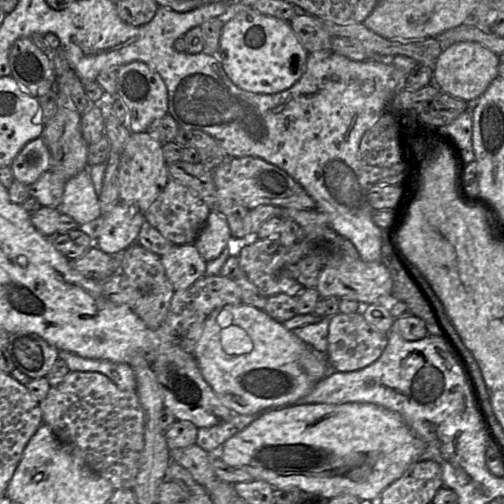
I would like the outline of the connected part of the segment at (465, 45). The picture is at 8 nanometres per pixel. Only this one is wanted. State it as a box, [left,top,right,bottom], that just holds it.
[433,42,499,105]

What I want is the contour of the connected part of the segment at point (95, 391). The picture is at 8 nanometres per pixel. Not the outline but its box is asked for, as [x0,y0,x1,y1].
[40,371,145,489]

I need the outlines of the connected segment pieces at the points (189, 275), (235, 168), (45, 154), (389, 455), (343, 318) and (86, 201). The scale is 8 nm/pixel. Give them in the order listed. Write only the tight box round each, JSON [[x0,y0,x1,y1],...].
[[161,244,207,291],[213,157,316,210],[12,137,50,185],[218,403,425,501],[325,313,388,372],[57,169,102,226]]

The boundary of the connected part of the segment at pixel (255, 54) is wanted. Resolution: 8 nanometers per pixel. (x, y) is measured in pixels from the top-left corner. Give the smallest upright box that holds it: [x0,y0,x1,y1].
[220,7,309,94]

